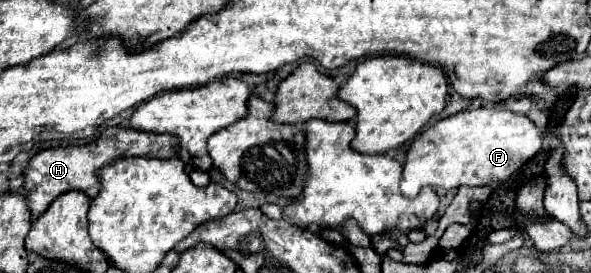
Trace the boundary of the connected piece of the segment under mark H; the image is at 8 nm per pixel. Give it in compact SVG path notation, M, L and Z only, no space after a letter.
M105 128L101 136L83 146L57 146L57 148L47 148L37 152L27 168L23 170L23 190L25 198L31 210L31 220L35 220L39 214L45 212L45 208L61 194L77 190L89 196L89 192L95 188L97 190L97 178L95 172L119 158L125 156L145 156L145 158L177 158L173 150L173 136L167 134L153 134L153 132L141 132L141 130L129 130L129 128Z

